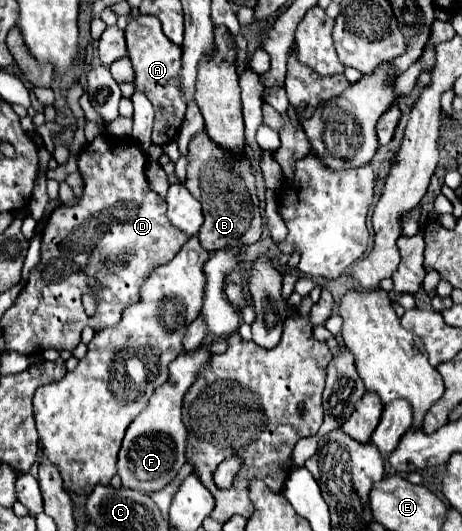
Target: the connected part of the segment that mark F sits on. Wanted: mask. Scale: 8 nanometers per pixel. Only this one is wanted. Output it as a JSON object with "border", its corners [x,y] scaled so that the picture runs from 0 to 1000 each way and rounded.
{"border":[[[437,644],[420,667],[394,663],[368,685],[364,716],[333,734],[320,768],[307,772],[277,802],[255,855],[255,896],[264,900],[268,919],[329,930],[351,923],[385,896],[394,874],[403,870],[403,840],[407,840],[407,814],[394,795],[394,750],[407,738],[407,731],[424,719],[429,701],[446,693],[450,678],[455,678],[450,644]]]}

